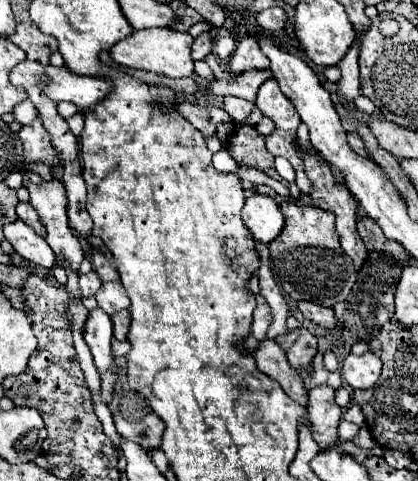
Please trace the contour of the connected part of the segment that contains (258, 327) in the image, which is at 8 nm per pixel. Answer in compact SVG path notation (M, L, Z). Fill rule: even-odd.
M257 296L257 308L253 312L253 326L251 326L251 334L257 338L257 340L263 340L265 334L267 334L267 328L271 324L273 316L271 316L271 308L269 304L265 302L263 296Z

